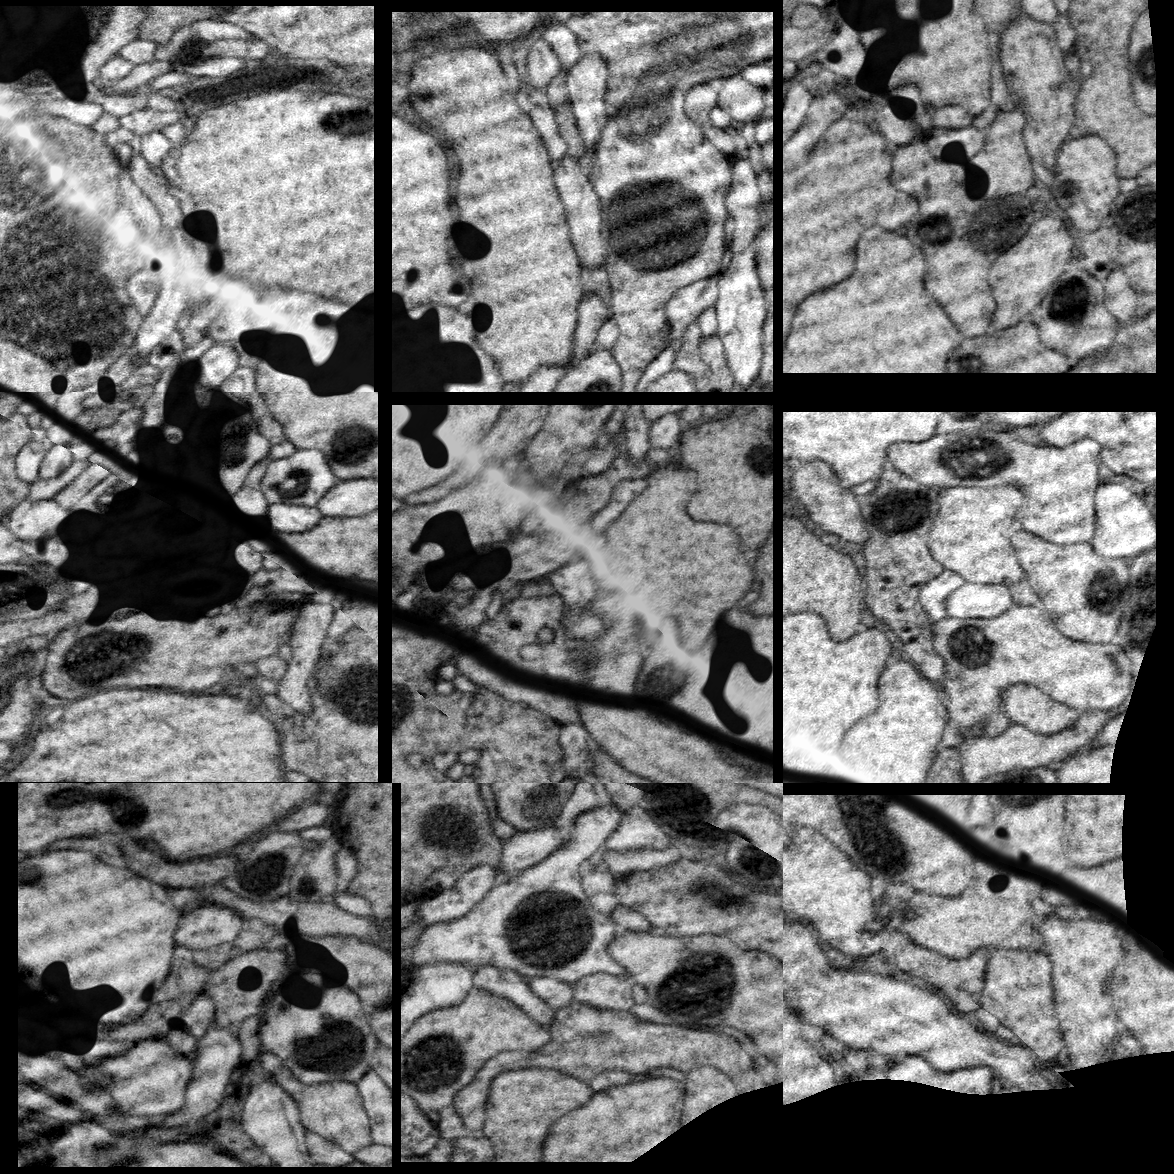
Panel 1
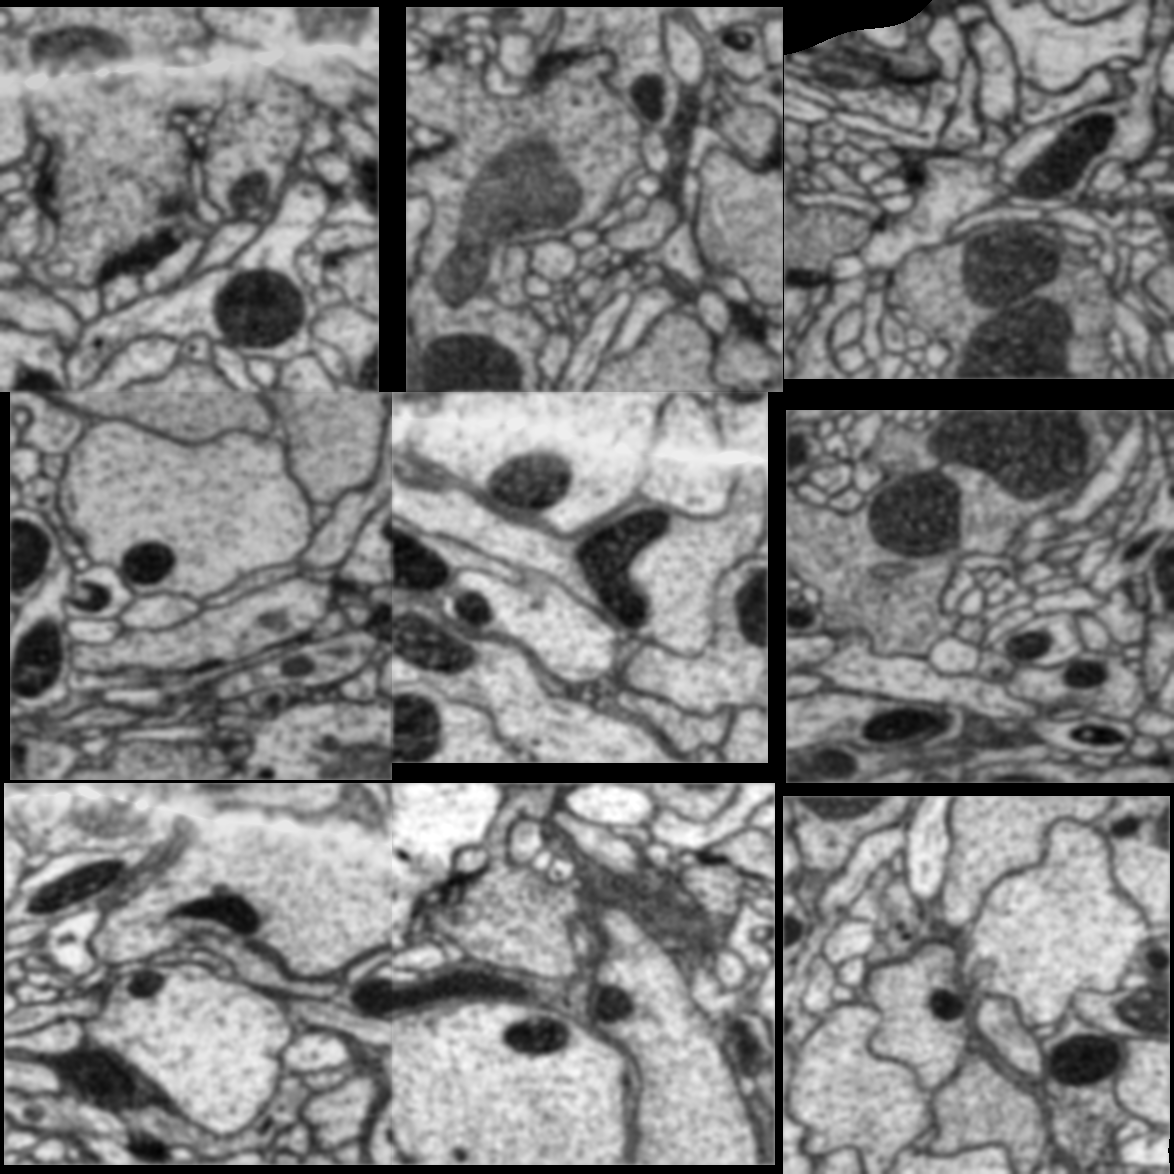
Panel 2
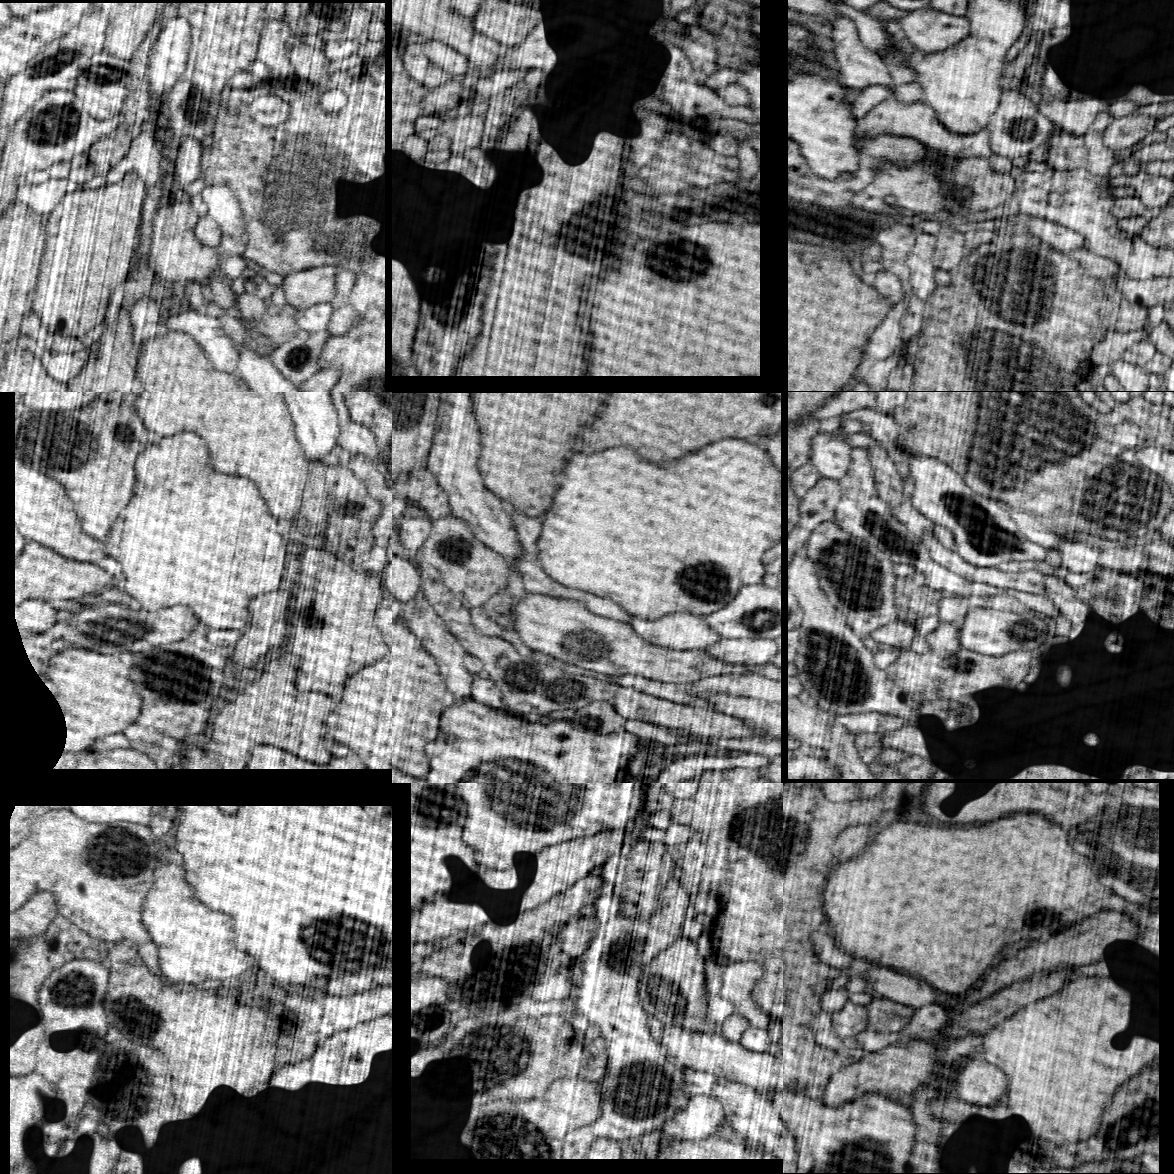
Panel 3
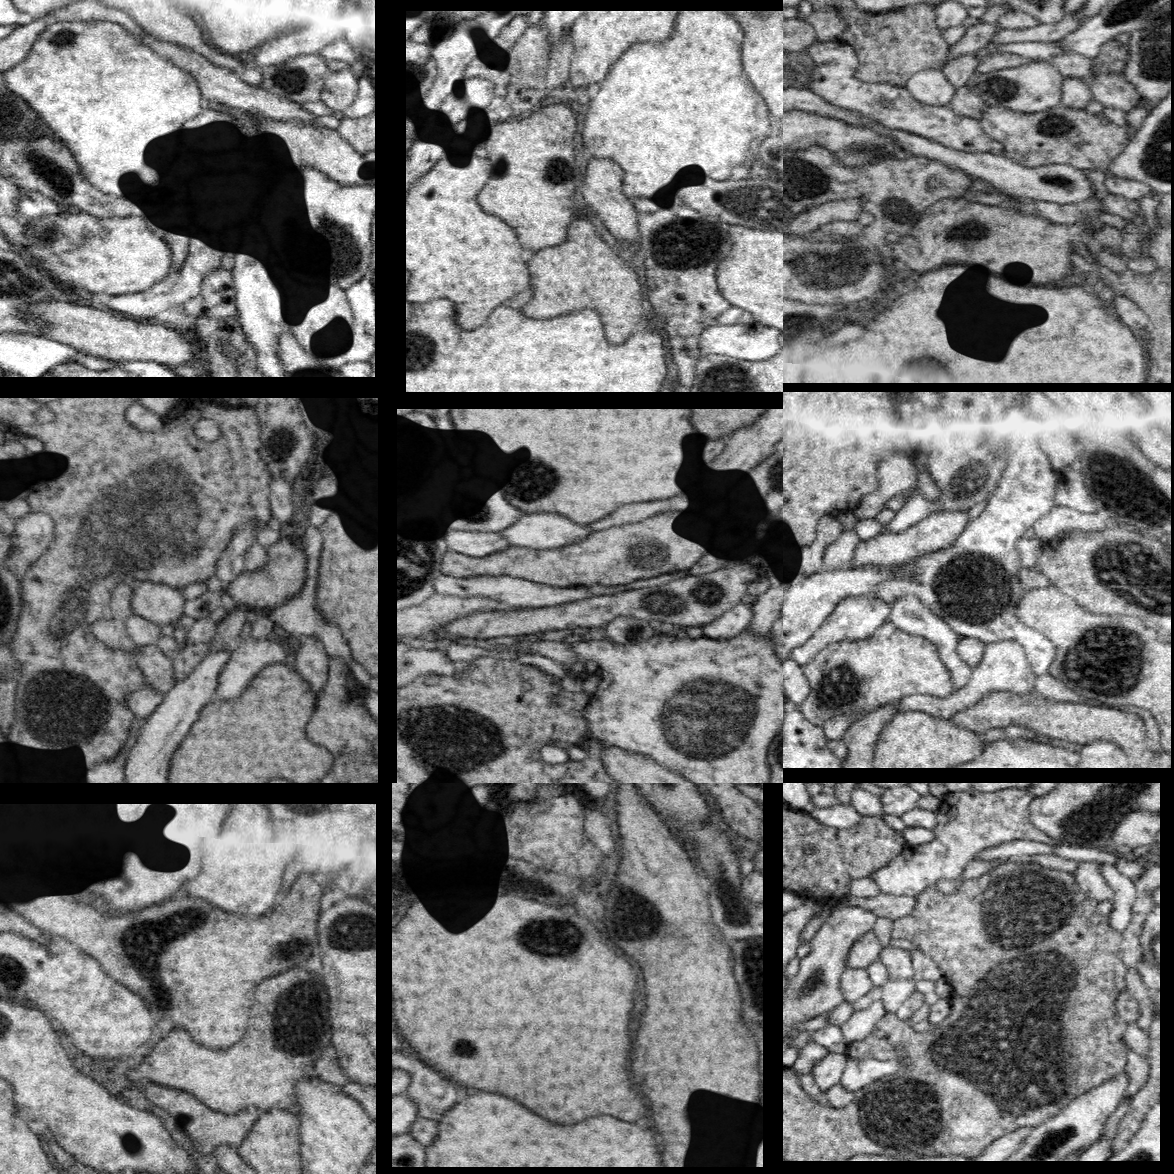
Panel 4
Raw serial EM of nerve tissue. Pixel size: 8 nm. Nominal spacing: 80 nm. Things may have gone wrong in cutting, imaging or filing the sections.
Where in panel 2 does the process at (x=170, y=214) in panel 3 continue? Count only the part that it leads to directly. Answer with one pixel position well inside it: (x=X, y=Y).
(x=630, y=237)

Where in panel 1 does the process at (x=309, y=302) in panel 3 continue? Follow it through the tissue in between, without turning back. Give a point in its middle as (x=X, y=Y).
(x=743, y=101)

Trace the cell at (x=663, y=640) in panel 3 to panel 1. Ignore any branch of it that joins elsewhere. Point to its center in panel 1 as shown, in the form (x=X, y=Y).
(x=352, y=497)

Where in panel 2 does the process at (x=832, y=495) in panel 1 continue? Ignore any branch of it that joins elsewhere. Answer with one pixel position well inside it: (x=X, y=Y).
(x=997, y=1017)

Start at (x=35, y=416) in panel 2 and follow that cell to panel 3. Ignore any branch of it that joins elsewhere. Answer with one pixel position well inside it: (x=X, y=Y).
(x=793, y=445)

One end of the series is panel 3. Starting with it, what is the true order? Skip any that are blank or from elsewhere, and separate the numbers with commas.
3, 4, 2, 1

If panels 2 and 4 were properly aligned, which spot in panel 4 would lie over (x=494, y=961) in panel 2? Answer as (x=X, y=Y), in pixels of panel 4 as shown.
(x=523, y=860)

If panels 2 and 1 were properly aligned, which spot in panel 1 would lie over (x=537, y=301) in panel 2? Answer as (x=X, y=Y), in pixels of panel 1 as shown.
(x=720, y=141)

